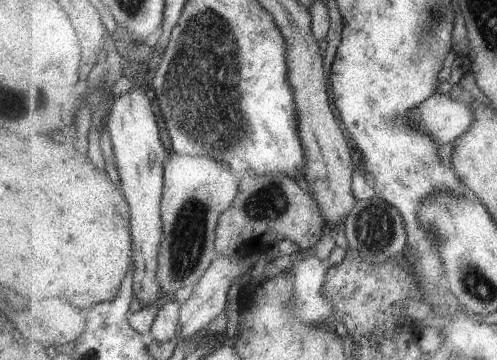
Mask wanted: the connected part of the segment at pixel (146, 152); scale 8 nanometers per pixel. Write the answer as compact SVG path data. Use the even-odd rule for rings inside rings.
M141 85L113 98L107 118L115 164L119 172L121 189L132 210L132 243L134 248L134 293L143 307L164 298L162 284L158 281L160 254L164 239L162 196L164 191L165 158L171 156L161 142L159 122L153 104Z

